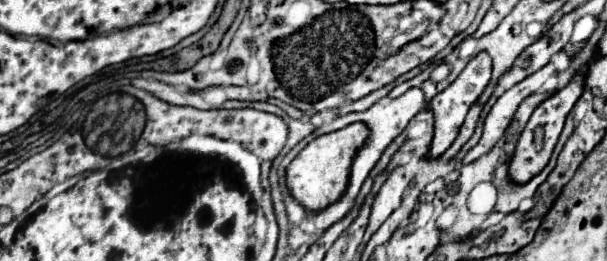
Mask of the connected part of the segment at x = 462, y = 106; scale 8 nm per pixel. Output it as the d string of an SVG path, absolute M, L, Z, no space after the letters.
M478 53L478 55L466 65L466 69L458 75L458 79L456 79L448 89L444 89L442 93L438 93L438 95L432 99L430 107L432 107L434 119L436 119L436 125L434 125L434 141L432 141L432 145L430 145L430 155L432 155L432 157L442 155L442 153L454 143L456 133L460 131L460 125L464 123L464 117L466 117L470 105L474 105L476 99L482 95L482 91L486 89L490 77L492 77L492 59L490 59L488 53Z

